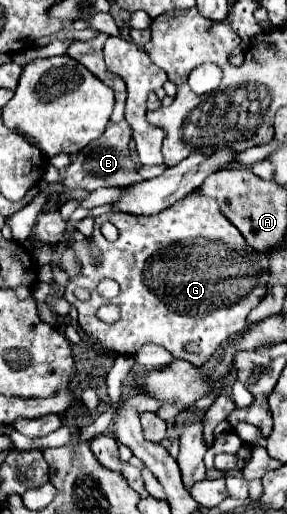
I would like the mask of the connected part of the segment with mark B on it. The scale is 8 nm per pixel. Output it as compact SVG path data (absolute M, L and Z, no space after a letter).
M127 121L107 123L105 133L91 141L87 147L83 147L79 153L71 157L71 165L65 171L65 187L67 189L85 189L85 191L95 191L99 187L127 187L127 183L137 183L143 181L137 171L133 169L133 161L129 159L129 137L131 137L131 127Z

